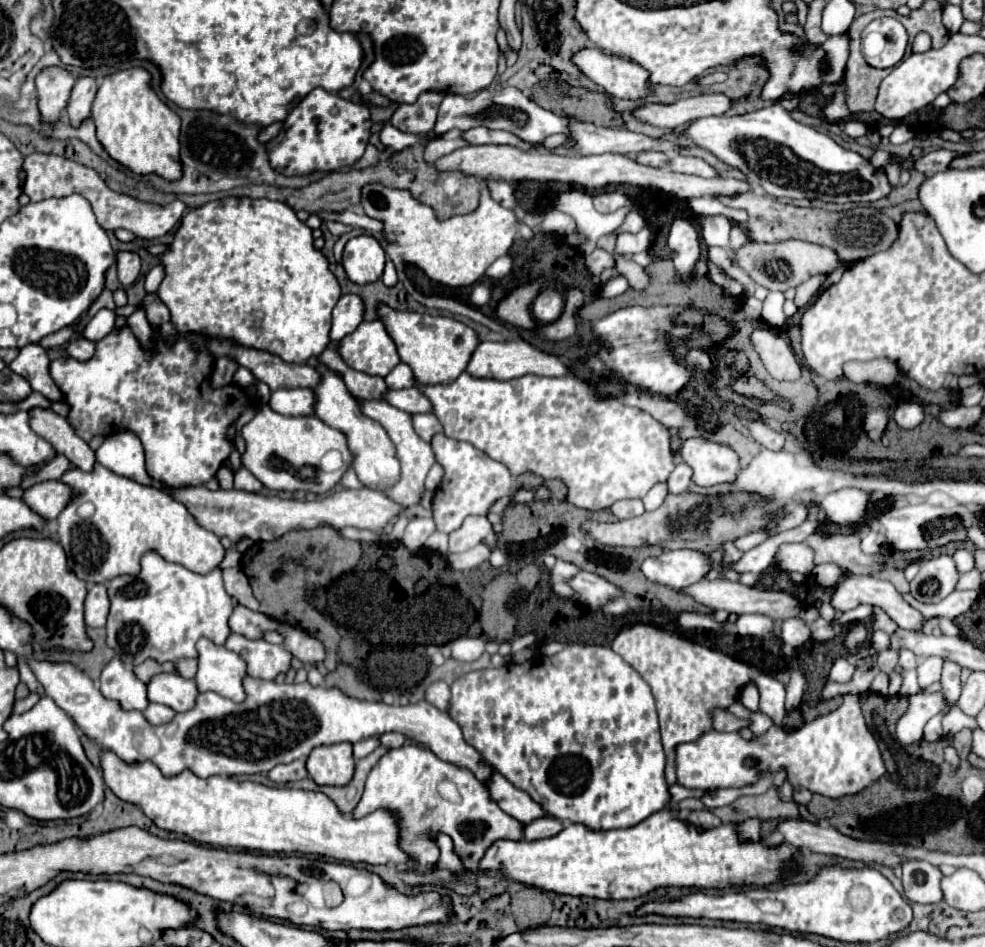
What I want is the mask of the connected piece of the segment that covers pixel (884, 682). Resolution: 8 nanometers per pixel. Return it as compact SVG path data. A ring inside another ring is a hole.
M880 671L880 673L874 677L874 681L872 681L872 689L870 689L870 691L876 693L876 695L886 697L886 695L888 695L888 675Z

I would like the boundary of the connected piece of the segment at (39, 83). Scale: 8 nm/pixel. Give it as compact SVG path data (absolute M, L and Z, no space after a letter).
M60 67L44 69L36 77L36 93L38 93L38 111L40 121L44 125L56 125L62 119L64 109L68 107L68 97L72 93L72 85L76 79Z

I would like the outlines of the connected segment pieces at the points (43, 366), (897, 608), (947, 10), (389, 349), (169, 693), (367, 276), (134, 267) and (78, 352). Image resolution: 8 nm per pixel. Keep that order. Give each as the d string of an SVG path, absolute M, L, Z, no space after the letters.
M26 345L24 349L20 349L20 355L10 363L10 369L22 375L32 385L32 389L42 393L46 399L62 401L62 393L54 385L48 373L48 365L50 359L40 345Z
M842 571L842 579L836 585L832 605L838 611L854 609L862 603L870 603L888 613L900 629L916 627L916 609L904 601L900 591L890 581L878 577L860 577Z
M946 5L944 7L944 25L950 33L956 33L960 31L960 25L964 23L964 17L962 17L962 11L960 7L954 7L954 5Z
M380 319L362 321L354 333L340 341L338 353L348 367L380 377L386 377L400 363L396 345Z
M162 673L148 683L148 699L172 707L176 713L184 713L196 705L198 689L194 681L182 679L178 673Z
M358 235L346 243L342 265L352 283L372 283L380 279L384 271L384 249L376 237Z
M124 251L118 253L118 279L120 283L132 285L136 281L136 277L140 275L140 257L134 251Z
M78 337L78 339L74 339L66 345L66 351L68 351L70 357L84 361L84 359L90 359L94 355L94 343L84 339L84 337Z

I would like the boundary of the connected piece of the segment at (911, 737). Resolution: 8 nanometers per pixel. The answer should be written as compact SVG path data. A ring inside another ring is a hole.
M924 693L924 695L910 695L910 709L902 715L896 725L896 737L902 745L910 745L922 739L922 729L938 713L944 713L948 705L944 705L944 693Z

